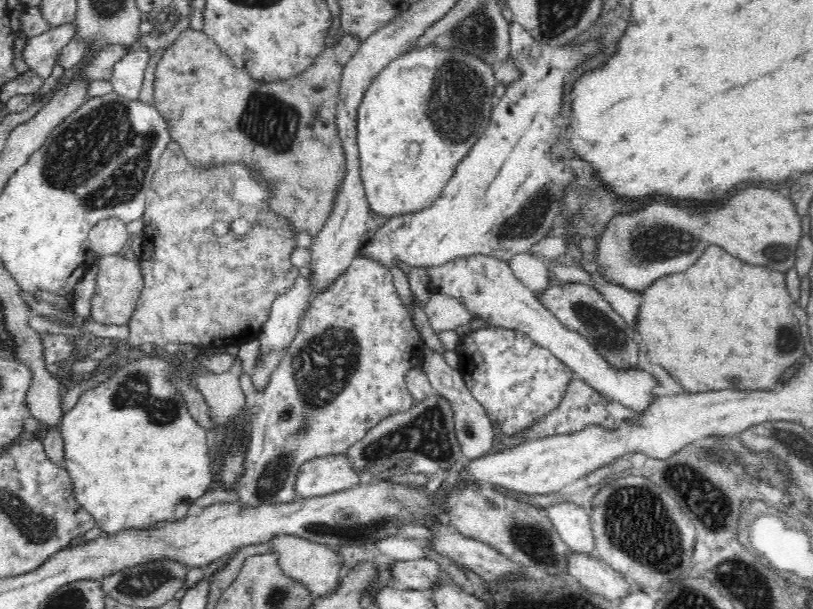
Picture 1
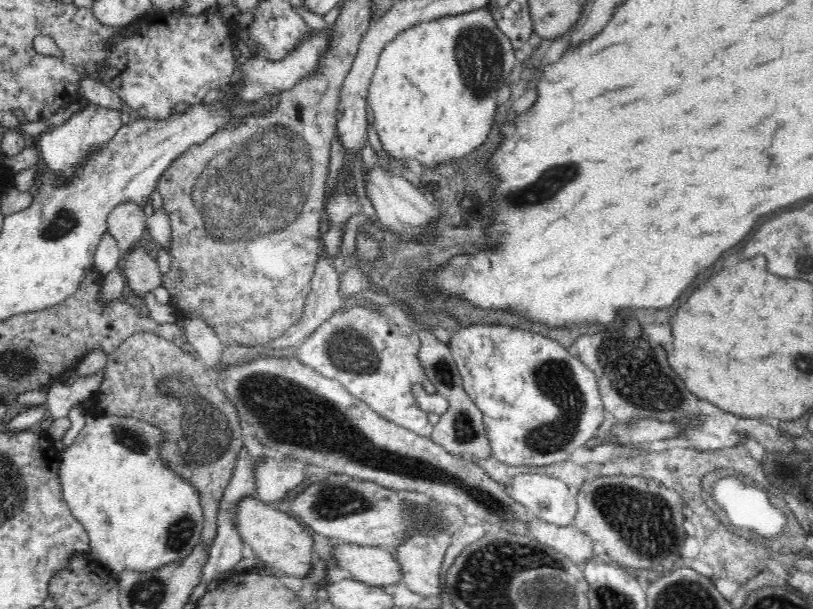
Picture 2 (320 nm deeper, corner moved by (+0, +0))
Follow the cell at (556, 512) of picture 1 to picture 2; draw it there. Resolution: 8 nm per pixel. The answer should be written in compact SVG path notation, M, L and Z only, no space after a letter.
M520 474L512 480L512 484L506 485L508 495L516 501L526 505L530 513L536 518L553 524L554 526L569 526L575 522L578 512L577 494L565 482L551 476L538 474Z

